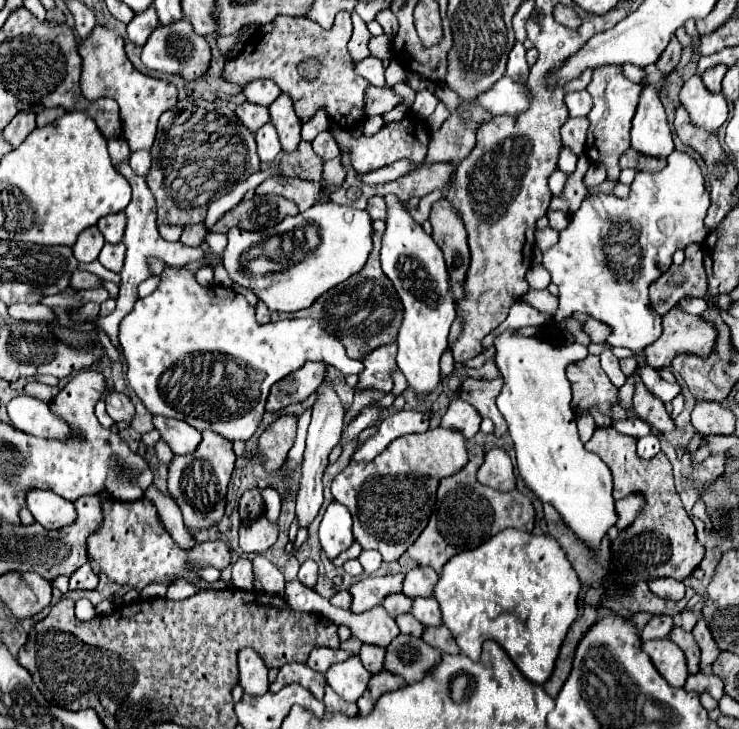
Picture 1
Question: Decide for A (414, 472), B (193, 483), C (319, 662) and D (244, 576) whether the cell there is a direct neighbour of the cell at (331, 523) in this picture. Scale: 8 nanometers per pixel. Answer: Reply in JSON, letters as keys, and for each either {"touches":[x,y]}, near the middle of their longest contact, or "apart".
{"A":{"touches":[350,514]},"B":"apart","C":"apart","D":"apart"}

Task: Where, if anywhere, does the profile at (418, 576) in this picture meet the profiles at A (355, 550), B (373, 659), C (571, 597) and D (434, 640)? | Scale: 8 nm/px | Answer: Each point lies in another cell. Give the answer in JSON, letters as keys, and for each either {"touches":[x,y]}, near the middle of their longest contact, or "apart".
{"A":"apart","B":"apart","C":{"touches":[436,584]},"D":"apart"}

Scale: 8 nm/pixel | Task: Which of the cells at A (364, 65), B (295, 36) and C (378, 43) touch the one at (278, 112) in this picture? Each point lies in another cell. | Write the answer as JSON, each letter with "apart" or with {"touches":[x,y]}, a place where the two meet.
{"A":"apart","B":{"touches":[293,105]},"C":"apart"}

